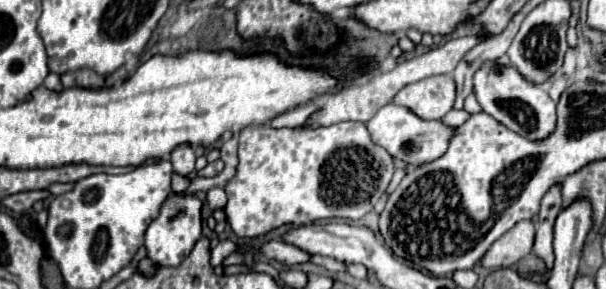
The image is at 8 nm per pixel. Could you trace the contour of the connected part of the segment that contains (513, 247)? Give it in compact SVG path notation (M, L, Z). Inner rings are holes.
M532 220L518 222L512 230L508 230L502 238L498 238L490 250L484 254L480 264L484 268L508 268L524 258L534 246L536 224Z

